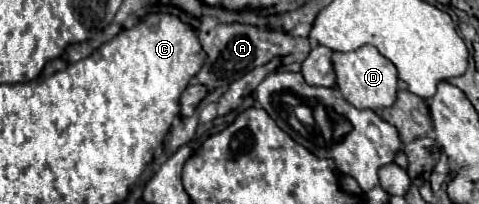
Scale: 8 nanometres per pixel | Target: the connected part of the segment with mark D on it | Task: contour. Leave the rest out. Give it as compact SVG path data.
M360 47L358 51L350 51L350 53L334 53L332 63L340 93L356 109L380 111L394 105L394 99L398 95L398 71L394 71L394 63L378 55L374 47Z

